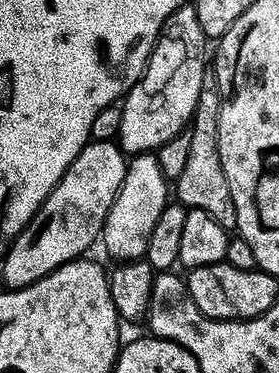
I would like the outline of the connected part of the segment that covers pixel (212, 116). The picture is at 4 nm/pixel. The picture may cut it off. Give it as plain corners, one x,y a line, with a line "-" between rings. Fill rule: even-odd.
208,75
204,79
204,87
200,91
200,103
194,112
194,120
189,126
188,132
191,137
191,151
188,154
188,163
185,164
184,173
180,175
176,182
176,197
181,204
185,205
187,210
199,209
205,213
210,213
221,222
227,220
232,213
230,201
230,188
228,179
224,175
224,163
220,159
220,111
222,110
222,96
218,94
218,78
214,75

